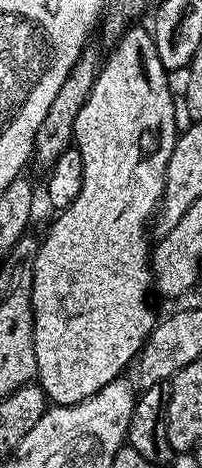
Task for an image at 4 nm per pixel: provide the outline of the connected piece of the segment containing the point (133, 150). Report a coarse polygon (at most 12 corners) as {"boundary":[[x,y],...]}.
{"boundary":[[153,33],[104,57],[83,190],[33,257],[54,405],[153,332],[151,221],[179,135]]}

